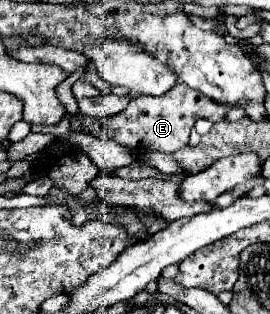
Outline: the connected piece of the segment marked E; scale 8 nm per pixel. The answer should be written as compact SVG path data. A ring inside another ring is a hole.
M177 84L175 88L171 88L169 92L165 92L163 96L139 96L133 98L129 102L129 106L119 112L117 116L113 116L111 122L115 128L115 140L127 148L137 148L143 150L159 150L159 152L177 152L181 148L187 146L189 142L189 132L193 128L193 124L199 118L207 118L211 122L221 122L225 112L231 106L227 104L217 104L211 98L203 96L201 92L185 86L185 84Z

